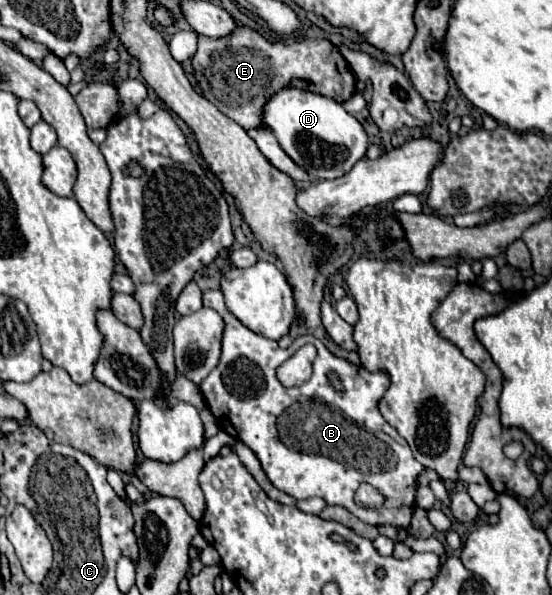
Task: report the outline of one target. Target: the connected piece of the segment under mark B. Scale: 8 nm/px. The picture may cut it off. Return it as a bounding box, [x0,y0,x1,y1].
[201,291,425,529]

